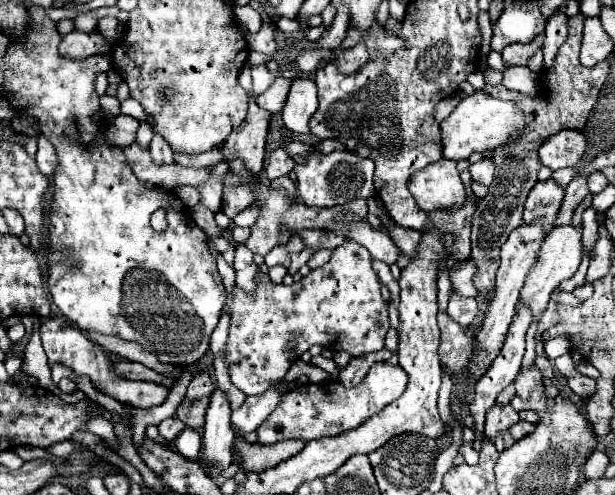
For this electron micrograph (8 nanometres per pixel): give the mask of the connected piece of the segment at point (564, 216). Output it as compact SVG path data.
M584 176L574 178L566 186L566 196L564 196L562 208L560 208L558 218L556 218L556 226L564 226L564 224L570 224L572 222L572 214L578 208L578 204L584 200L586 194L588 194L588 186L586 186L586 178Z

